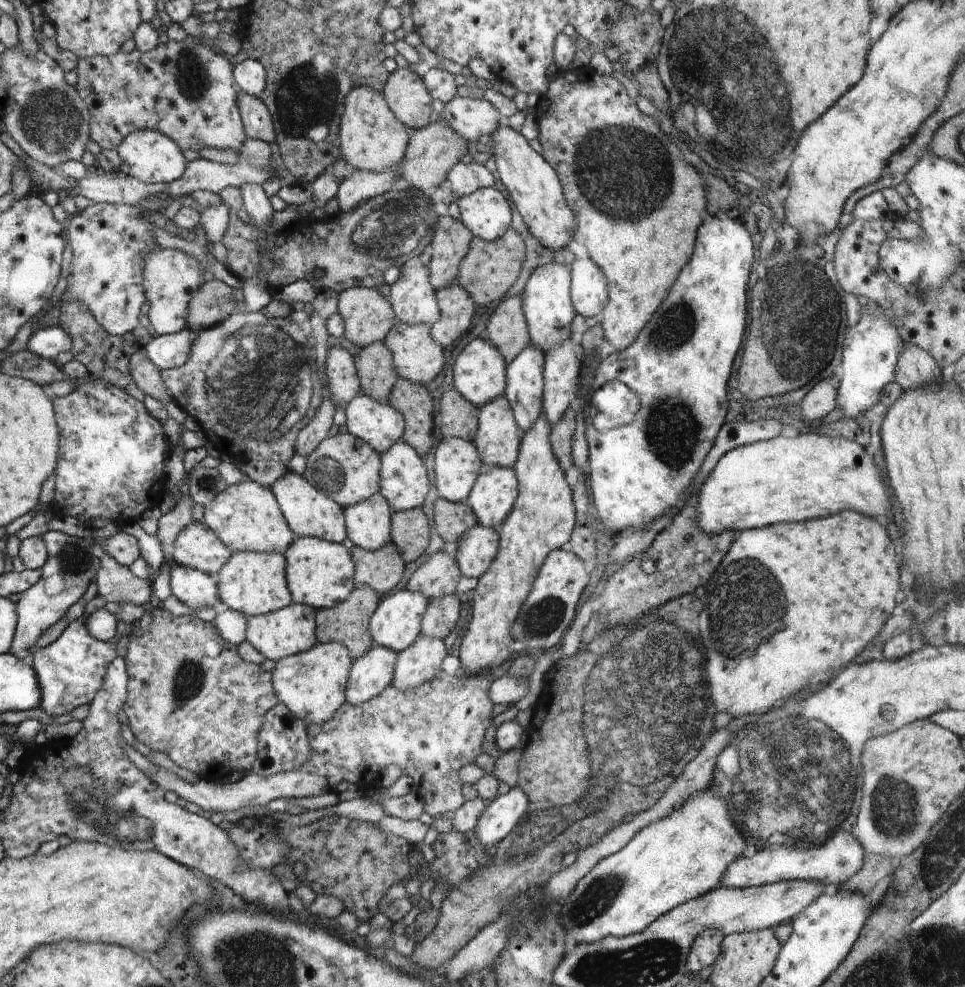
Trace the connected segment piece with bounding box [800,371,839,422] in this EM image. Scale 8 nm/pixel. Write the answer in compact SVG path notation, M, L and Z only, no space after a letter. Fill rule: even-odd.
M838 371L832 372L824 382L816 384L800 404L800 410L806 420L822 420L829 412L838 407Z

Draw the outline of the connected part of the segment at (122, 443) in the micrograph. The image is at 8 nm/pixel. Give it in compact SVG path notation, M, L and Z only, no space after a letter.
M88 380L70 394L56 397L55 411L56 420L60 420L60 432L64 432L64 444L60 446L60 468L56 468L54 476L56 490L52 507L55 515L78 518L83 523L99 519L125 523L138 521L147 508L160 505L167 482L164 466L171 447L162 422L152 417L142 402L134 400L126 389L107 380Z

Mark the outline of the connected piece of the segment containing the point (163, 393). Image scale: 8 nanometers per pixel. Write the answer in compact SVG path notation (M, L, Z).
M136 350L130 358L129 369L136 386L144 392L145 396L152 396L156 400L170 402L172 393L162 380L159 368L156 368L144 350Z

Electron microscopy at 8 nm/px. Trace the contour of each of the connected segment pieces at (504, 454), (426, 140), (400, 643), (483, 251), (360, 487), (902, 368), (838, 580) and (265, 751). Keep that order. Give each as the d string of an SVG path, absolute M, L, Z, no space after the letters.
M505 396L479 407L479 421L473 438L482 463L490 466L514 468L522 433Z
M439 118L436 122L428 123L428 126L410 133L404 160L397 164L398 174L408 182L409 188L429 193L439 185L446 184L448 171L460 163L460 159L466 153L468 153L466 138L462 138L460 132L454 132L448 126L448 122Z
M408 589L398 590L396 594L390 594L381 598L378 608L370 617L369 627L373 642L382 648L388 648L398 654L412 646L418 635L421 634L421 620L428 608L428 601L420 592L410 592Z
M512 227L493 241L473 237L464 260L460 262L456 282L466 290L476 305L487 307L491 302L507 296L508 290L520 276L524 260L526 250L523 238Z
M350 433L327 436L306 459L303 477L308 484L317 488L324 496L332 498L336 504L345 508L364 502L379 492L379 472L381 454L368 442L360 440Z
M904 343L898 356L894 372L896 381L902 390L914 390L924 384L941 382L943 370L936 364L935 358L928 351L916 344Z
M844 510L844 512L838 512L832 516L796 523L774 523L762 528L746 529L737 534L726 556L704 586L706 592L702 598L704 608L698 616L700 638L706 646L706 658L708 658L706 678L710 684L710 698L712 698L717 712L728 712L736 719L748 714L759 714L770 710L774 704L782 703L788 696L798 694L802 688L810 688L812 684L820 686L826 680L833 679L852 658L860 655L870 640L876 638L886 624L886 620L893 616L893 610L897 605L894 596L900 590L900 570L896 563L894 546L890 542L886 528L885 523L879 522L875 518L856 511Z
M280 700L264 715L264 722L260 726L260 732L256 738L258 738L257 757L251 766L251 773L264 778L274 776L279 772L298 770L306 764L308 756L312 756L307 726L303 720L296 718Z

